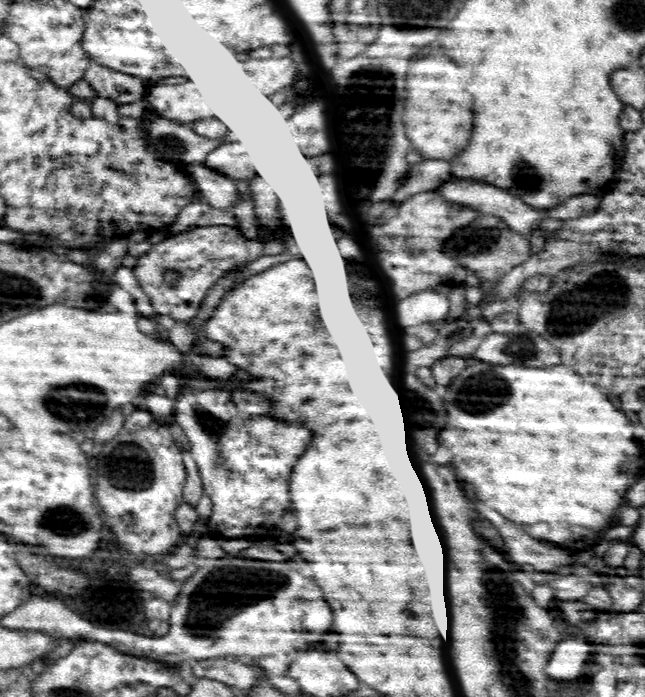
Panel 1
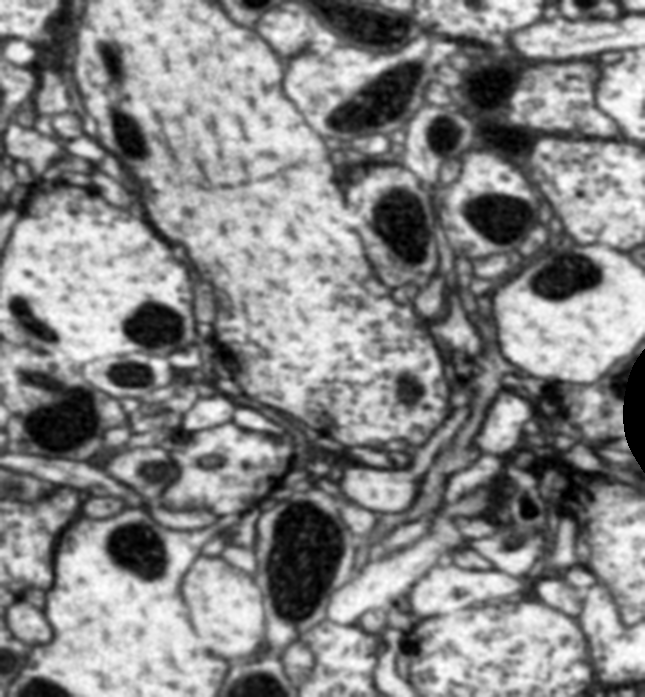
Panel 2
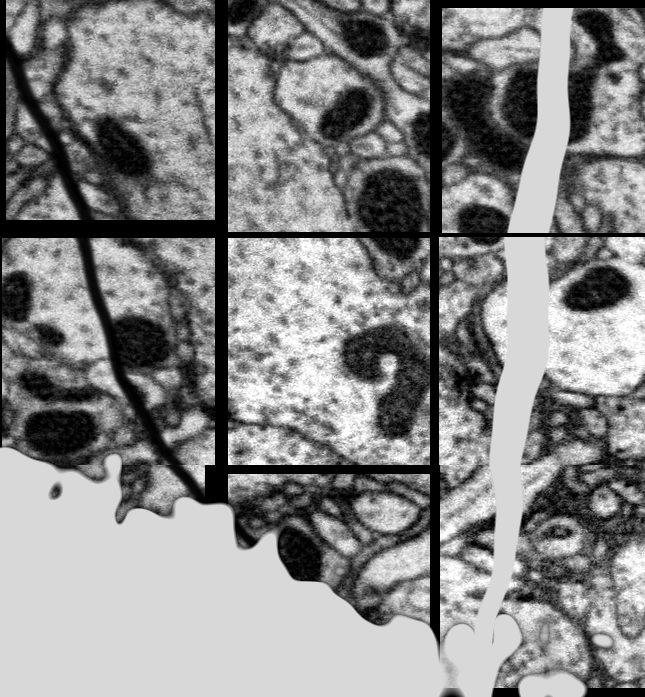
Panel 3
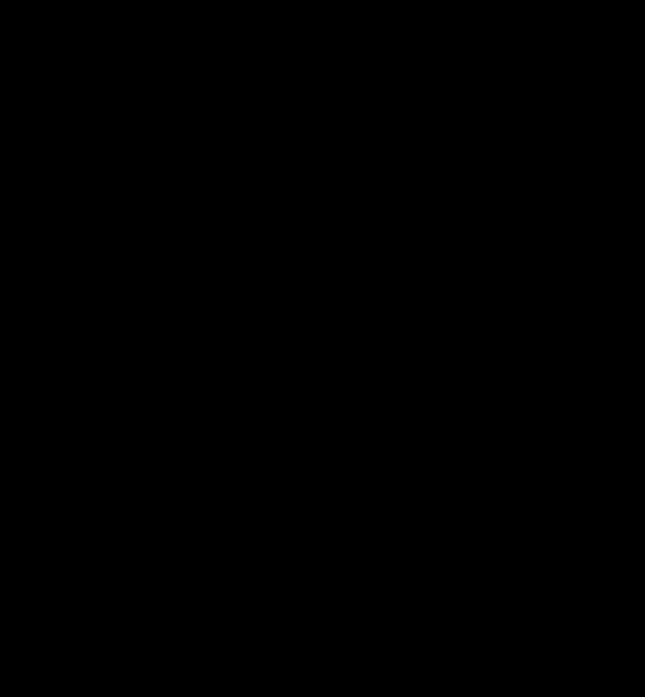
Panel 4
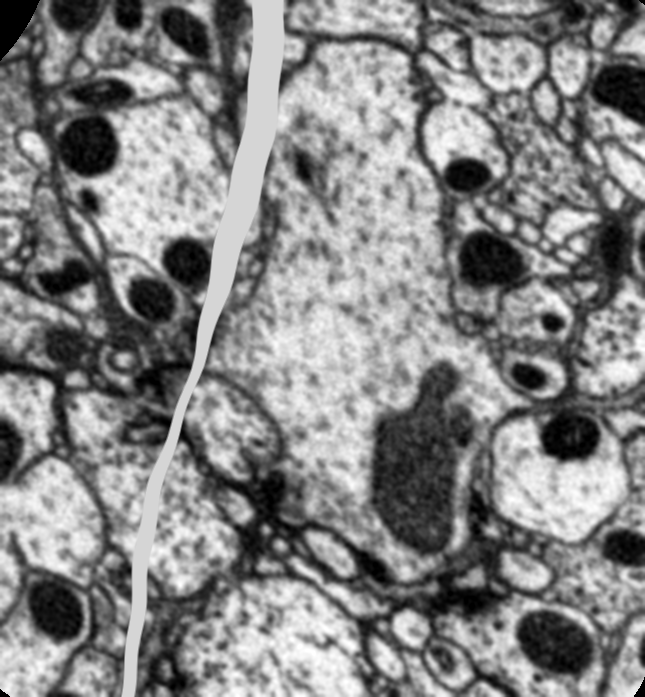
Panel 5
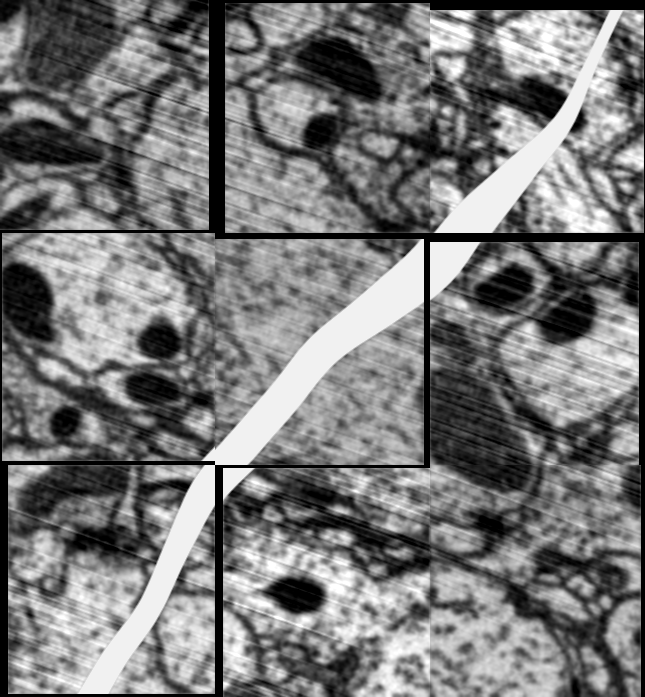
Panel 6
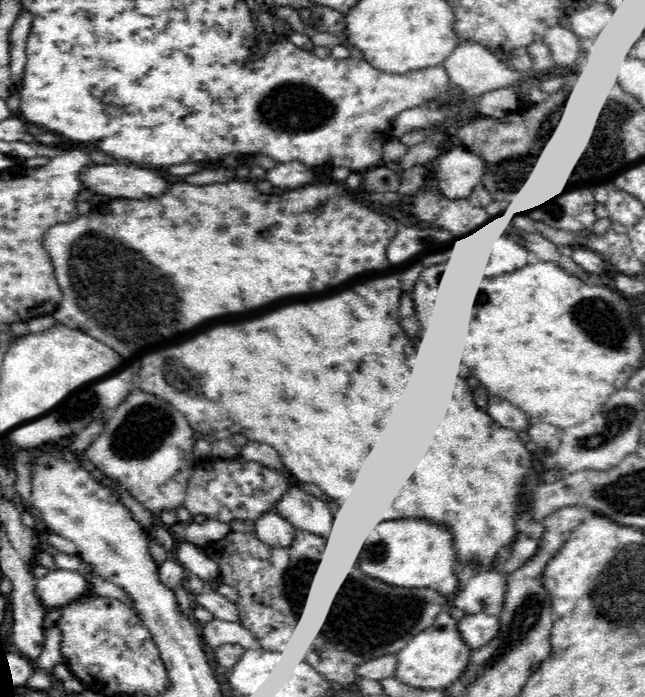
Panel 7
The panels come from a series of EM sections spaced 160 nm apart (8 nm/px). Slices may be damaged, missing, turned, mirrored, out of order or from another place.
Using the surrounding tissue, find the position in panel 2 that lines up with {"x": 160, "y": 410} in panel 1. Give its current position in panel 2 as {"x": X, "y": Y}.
{"x": 474, "y": 278}

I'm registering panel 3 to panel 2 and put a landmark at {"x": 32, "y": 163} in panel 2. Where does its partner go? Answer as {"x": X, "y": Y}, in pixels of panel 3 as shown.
{"x": 34, "y": 138}

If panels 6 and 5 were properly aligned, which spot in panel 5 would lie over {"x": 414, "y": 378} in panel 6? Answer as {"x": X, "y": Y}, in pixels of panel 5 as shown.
{"x": 405, "y": 410}

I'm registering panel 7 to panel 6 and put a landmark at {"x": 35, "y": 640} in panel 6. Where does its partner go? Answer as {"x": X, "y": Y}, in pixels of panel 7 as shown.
{"x": 538, "y": 2}

